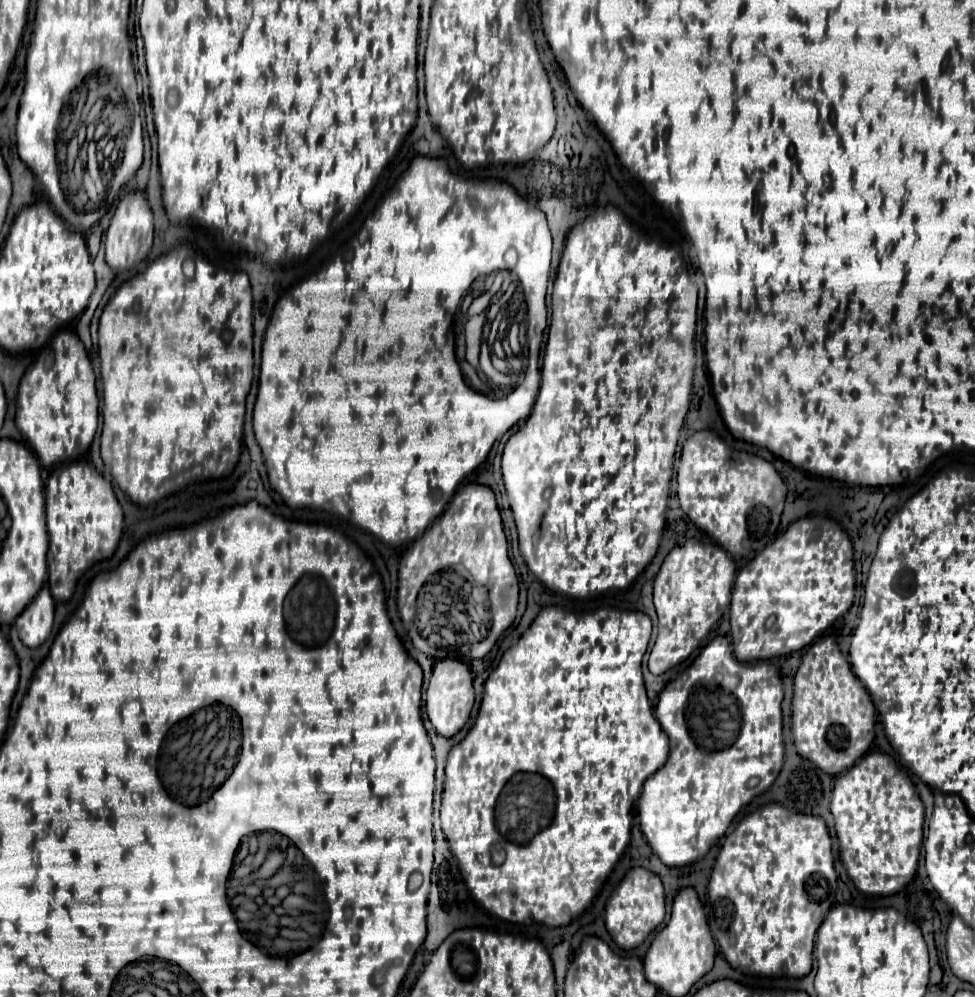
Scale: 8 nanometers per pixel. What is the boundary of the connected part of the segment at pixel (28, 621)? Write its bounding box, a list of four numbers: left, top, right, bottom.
[15,588,53,648]

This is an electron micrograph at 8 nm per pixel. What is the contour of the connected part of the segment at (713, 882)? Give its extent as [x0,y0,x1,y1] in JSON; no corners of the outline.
[707,804,837,978]

